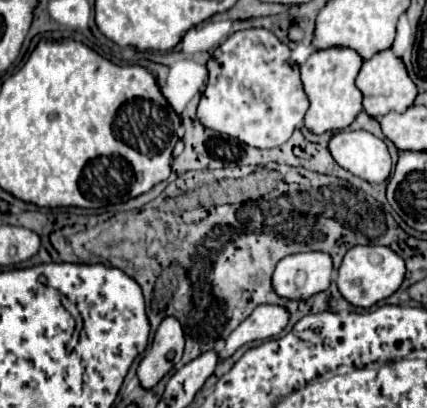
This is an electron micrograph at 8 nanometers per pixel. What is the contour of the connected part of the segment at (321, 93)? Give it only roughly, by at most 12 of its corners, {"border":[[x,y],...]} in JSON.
{"border":[[349,47],[311,53],[301,81],[305,127],[345,129],[363,109],[363,59]]}

